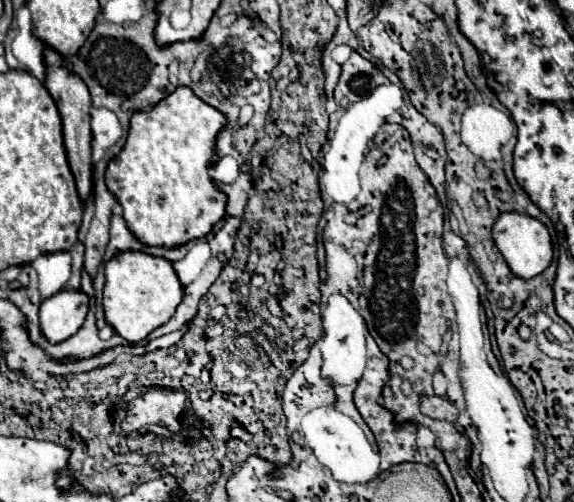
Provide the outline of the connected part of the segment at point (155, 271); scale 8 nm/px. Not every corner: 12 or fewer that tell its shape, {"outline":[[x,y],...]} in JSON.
{"outline":[[143,251],[105,263],[105,319],[129,343],[183,301],[173,263]]}

